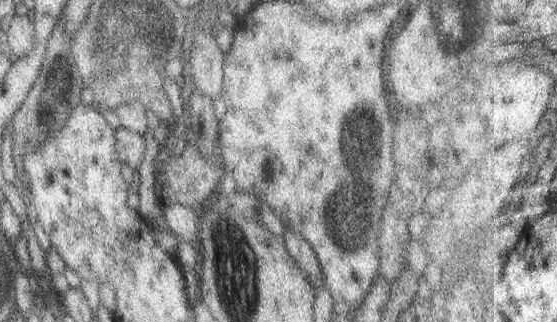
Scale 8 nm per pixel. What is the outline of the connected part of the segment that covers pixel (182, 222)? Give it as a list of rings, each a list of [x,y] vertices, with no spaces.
[[[174,204],[161,206],[166,224],[175,238],[186,242],[194,242],[198,234],[199,212],[191,208]]]

